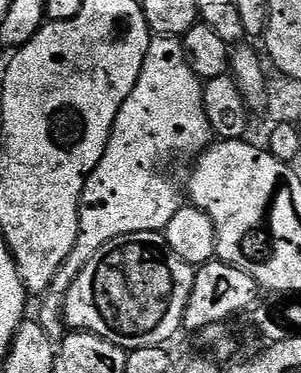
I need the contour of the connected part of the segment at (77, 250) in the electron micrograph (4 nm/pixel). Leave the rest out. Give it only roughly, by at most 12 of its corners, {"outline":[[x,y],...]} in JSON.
{"outline":[[155,36],[82,189],[78,241],[39,300],[66,293],[102,245],[162,233],[182,191],[160,172],[213,142],[181,40]]}

